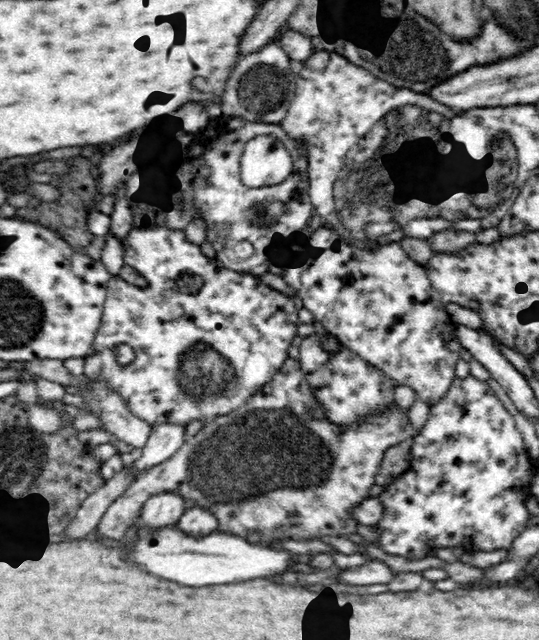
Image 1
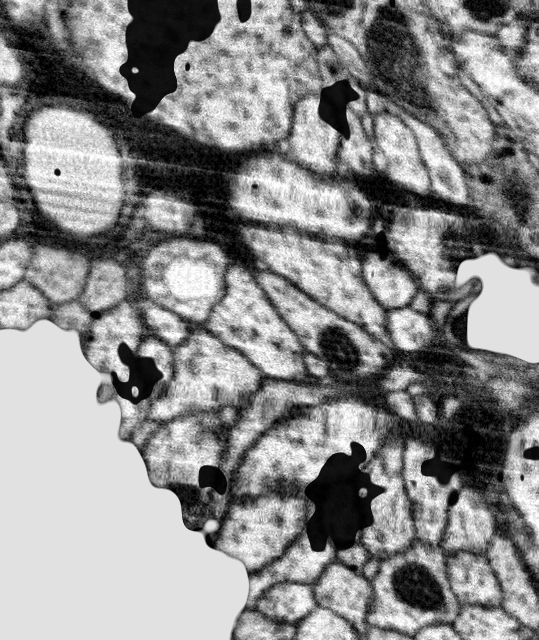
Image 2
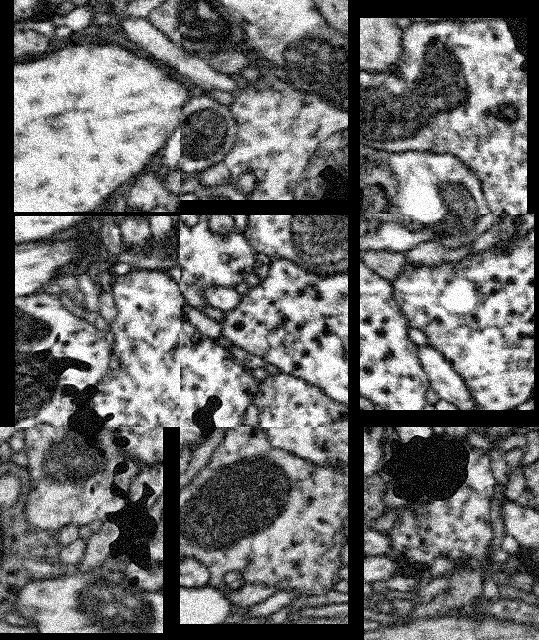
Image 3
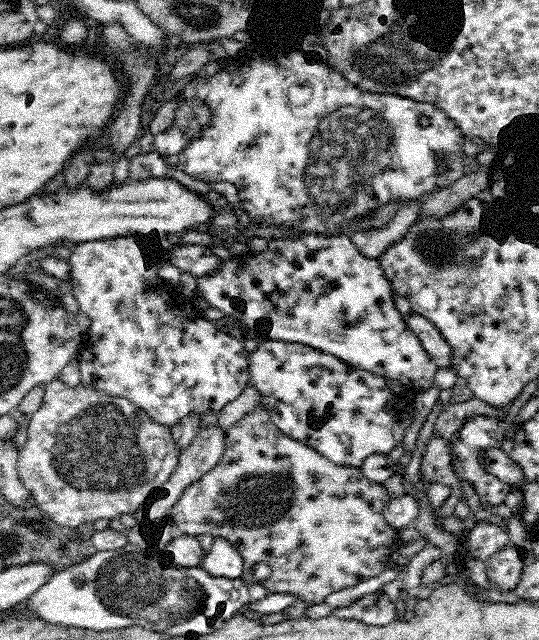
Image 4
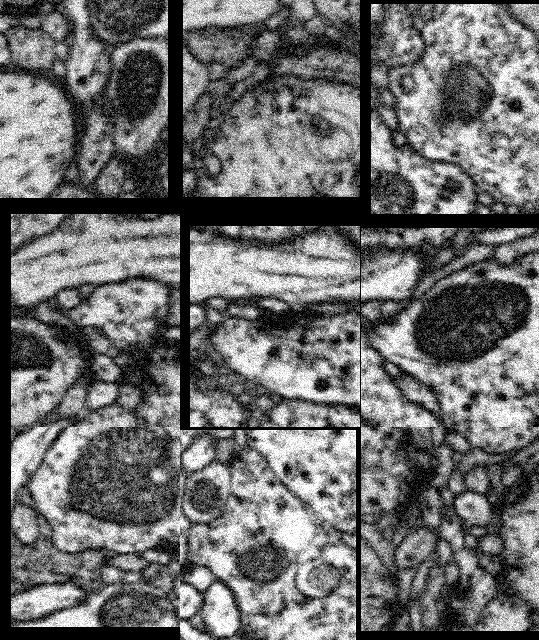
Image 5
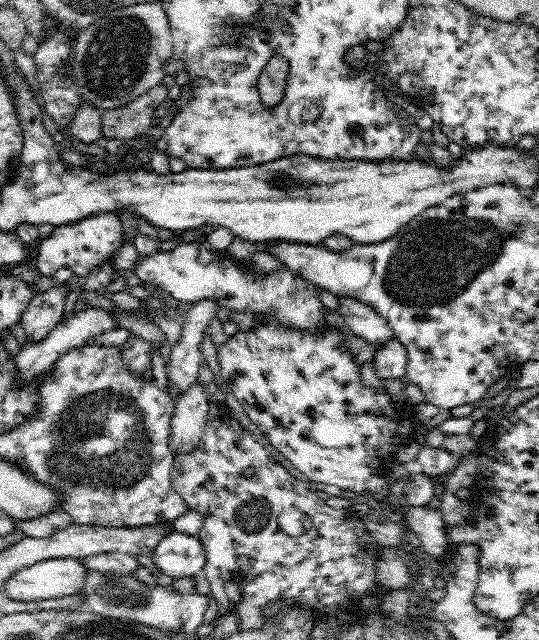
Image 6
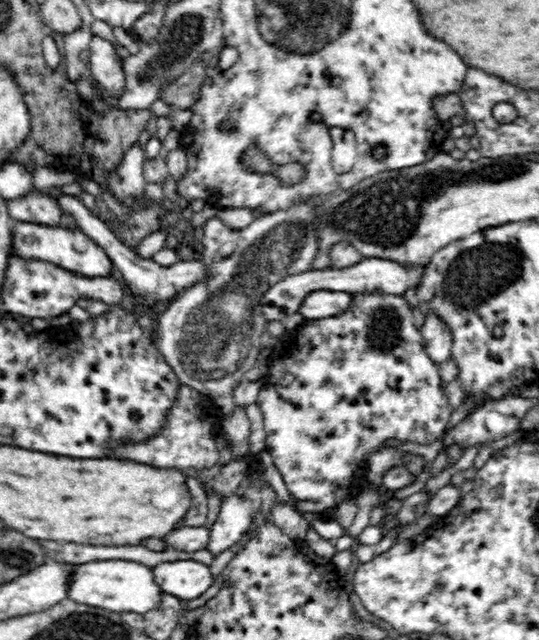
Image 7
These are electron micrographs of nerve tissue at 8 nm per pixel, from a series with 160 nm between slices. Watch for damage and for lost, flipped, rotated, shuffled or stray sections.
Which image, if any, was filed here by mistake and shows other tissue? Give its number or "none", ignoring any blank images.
2

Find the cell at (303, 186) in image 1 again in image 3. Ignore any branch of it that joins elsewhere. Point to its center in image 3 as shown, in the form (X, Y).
(206, 260)

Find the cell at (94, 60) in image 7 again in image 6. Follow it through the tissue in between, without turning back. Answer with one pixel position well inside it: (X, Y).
(86, 124)

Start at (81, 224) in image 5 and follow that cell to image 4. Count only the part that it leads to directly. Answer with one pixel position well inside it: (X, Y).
(161, 207)

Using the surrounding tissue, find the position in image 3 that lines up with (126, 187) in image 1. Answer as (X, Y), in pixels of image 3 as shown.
(119, 253)

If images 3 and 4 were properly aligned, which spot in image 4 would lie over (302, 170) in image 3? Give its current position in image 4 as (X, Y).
(297, 150)

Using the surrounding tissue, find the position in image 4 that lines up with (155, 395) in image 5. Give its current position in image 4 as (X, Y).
(138, 355)

